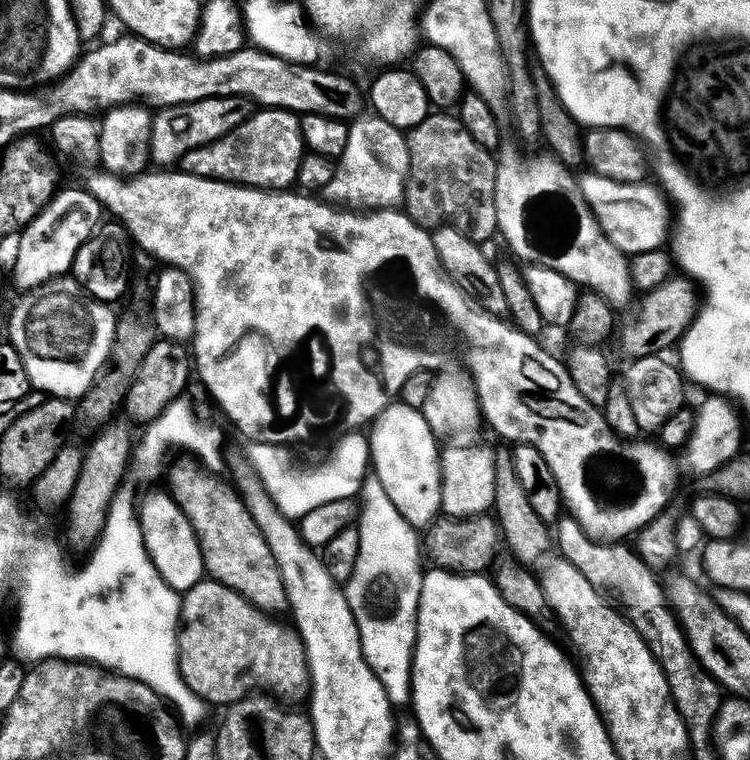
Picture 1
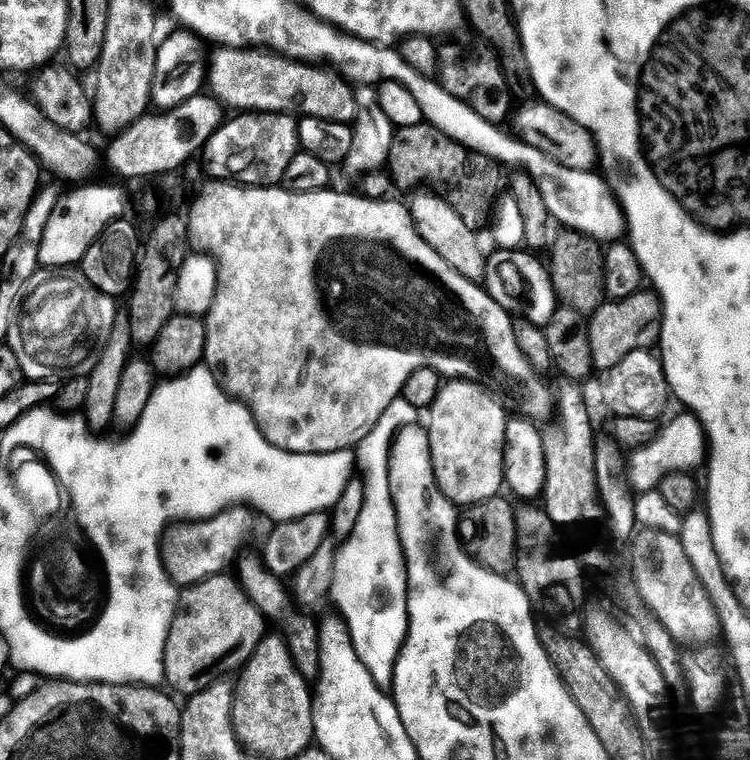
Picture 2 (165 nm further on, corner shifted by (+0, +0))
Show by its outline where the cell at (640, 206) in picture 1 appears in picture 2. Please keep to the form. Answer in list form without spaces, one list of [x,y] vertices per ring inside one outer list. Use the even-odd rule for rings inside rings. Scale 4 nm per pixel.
[[[414,70],[414,80],[410,80],[410,86],[406,86],[406,90],[414,94],[418,106],[422,106],[425,121],[433,128],[437,128],[442,134],[472,152],[477,152],[479,156],[496,161],[505,169],[517,168],[520,174],[531,180],[540,191],[549,217],[553,221],[557,220],[560,226],[573,232],[584,232],[593,240],[601,242],[616,242],[625,235],[624,212],[621,211],[607,183],[595,171],[570,170],[554,162],[554,158],[542,154],[542,150],[534,150],[534,146],[530,146],[511,131],[503,132],[505,129],[501,125],[491,124],[469,104],[454,98],[454,94],[450,94],[441,86],[439,79],[423,76],[418,74],[418,70]]]

